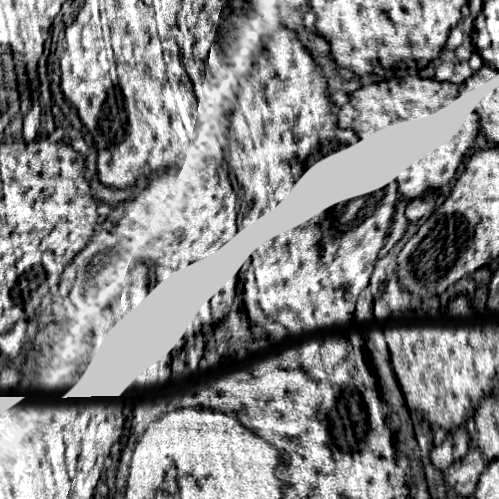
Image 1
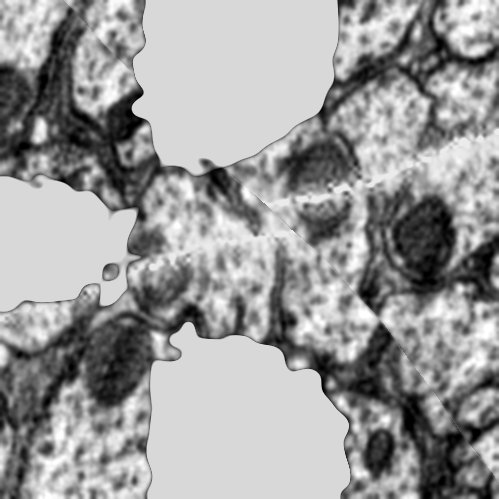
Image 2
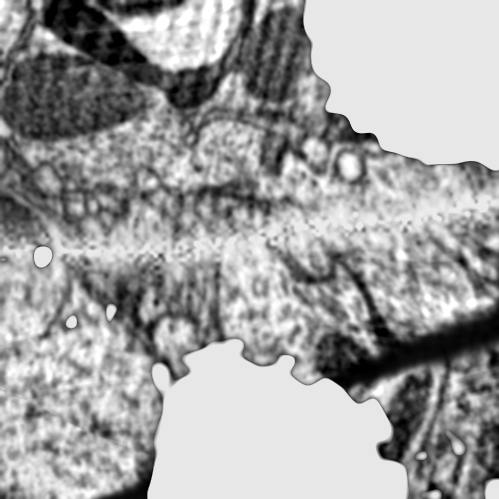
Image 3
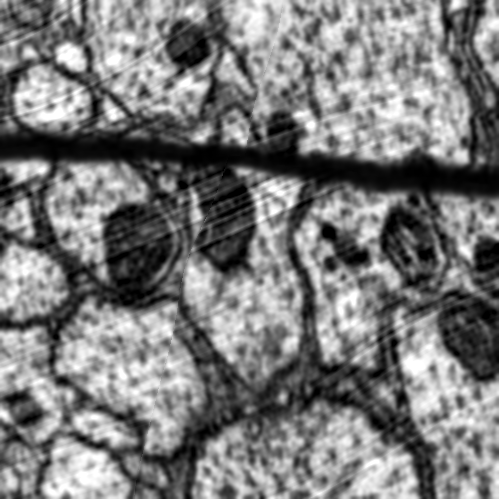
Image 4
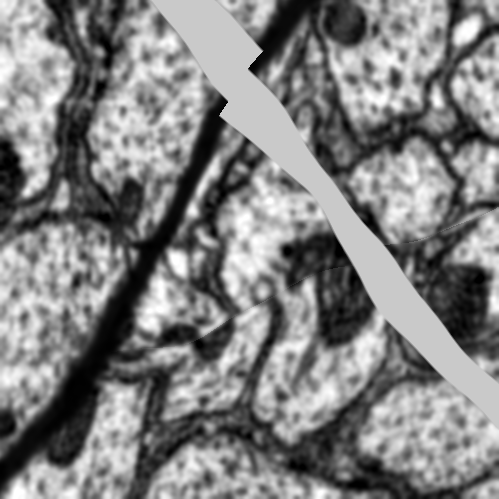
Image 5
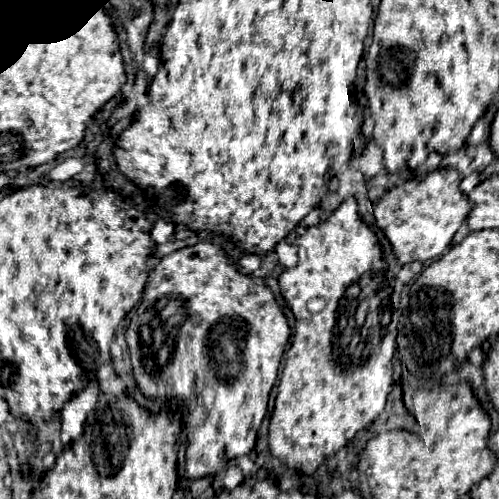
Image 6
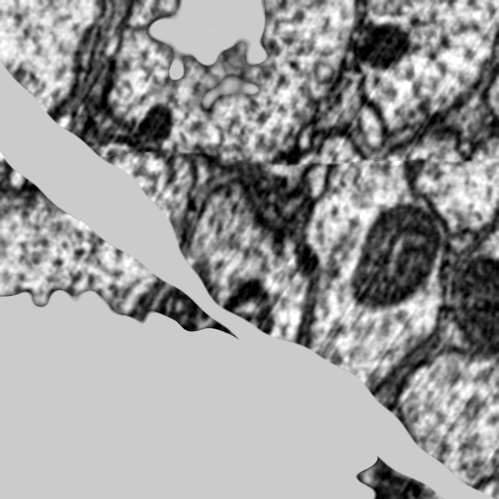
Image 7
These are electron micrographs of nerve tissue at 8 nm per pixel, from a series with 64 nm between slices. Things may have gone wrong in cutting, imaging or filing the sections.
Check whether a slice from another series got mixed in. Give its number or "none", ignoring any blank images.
3

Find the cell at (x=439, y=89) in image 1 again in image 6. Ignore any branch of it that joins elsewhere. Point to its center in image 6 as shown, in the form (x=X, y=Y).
(x=423, y=215)

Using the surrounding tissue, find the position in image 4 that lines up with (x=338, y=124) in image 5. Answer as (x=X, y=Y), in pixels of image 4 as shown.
(x=207, y=124)

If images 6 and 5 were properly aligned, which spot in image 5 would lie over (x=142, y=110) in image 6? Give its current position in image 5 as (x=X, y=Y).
(x=98, y=107)

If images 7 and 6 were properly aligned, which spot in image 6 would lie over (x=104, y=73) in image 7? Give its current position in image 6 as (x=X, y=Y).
(x=118, y=139)

